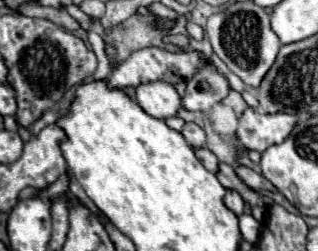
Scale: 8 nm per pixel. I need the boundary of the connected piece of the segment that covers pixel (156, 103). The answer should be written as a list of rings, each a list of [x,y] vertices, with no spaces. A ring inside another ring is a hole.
[[[148,82],[136,88],[136,102],[154,118],[170,118],[180,110],[180,96],[172,84]]]

